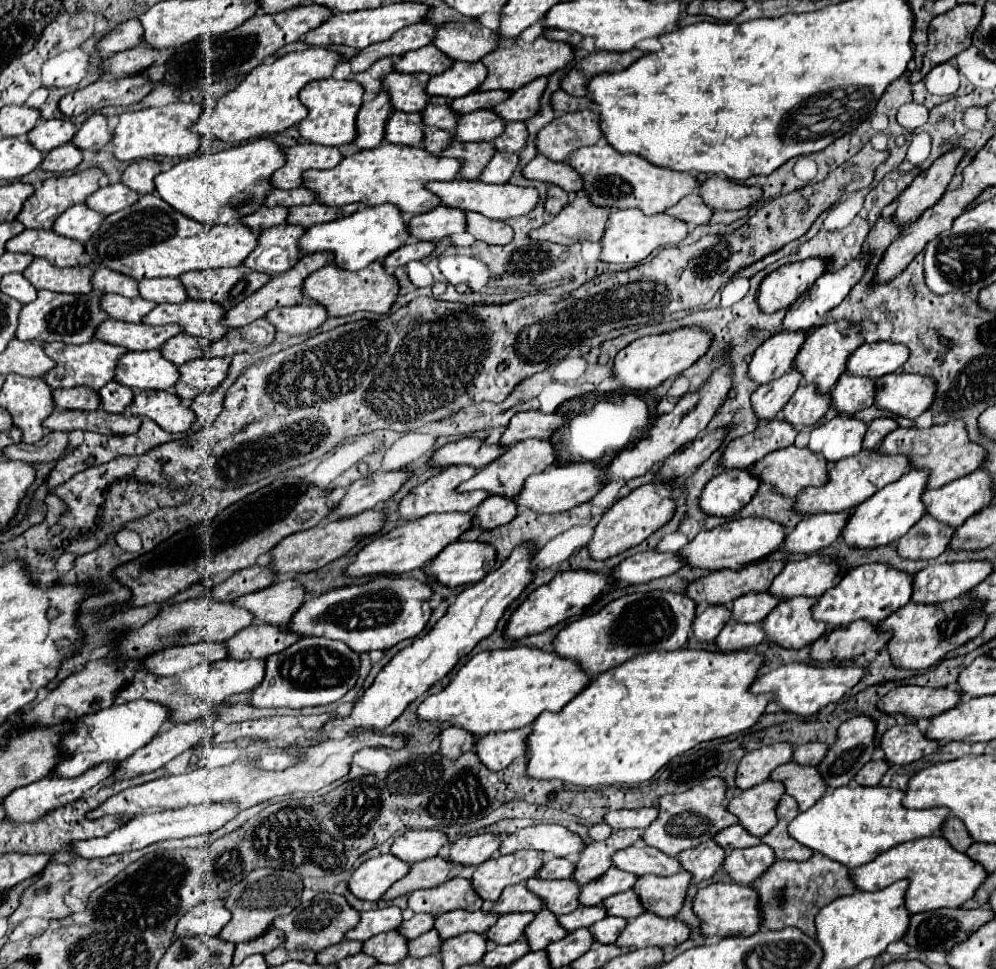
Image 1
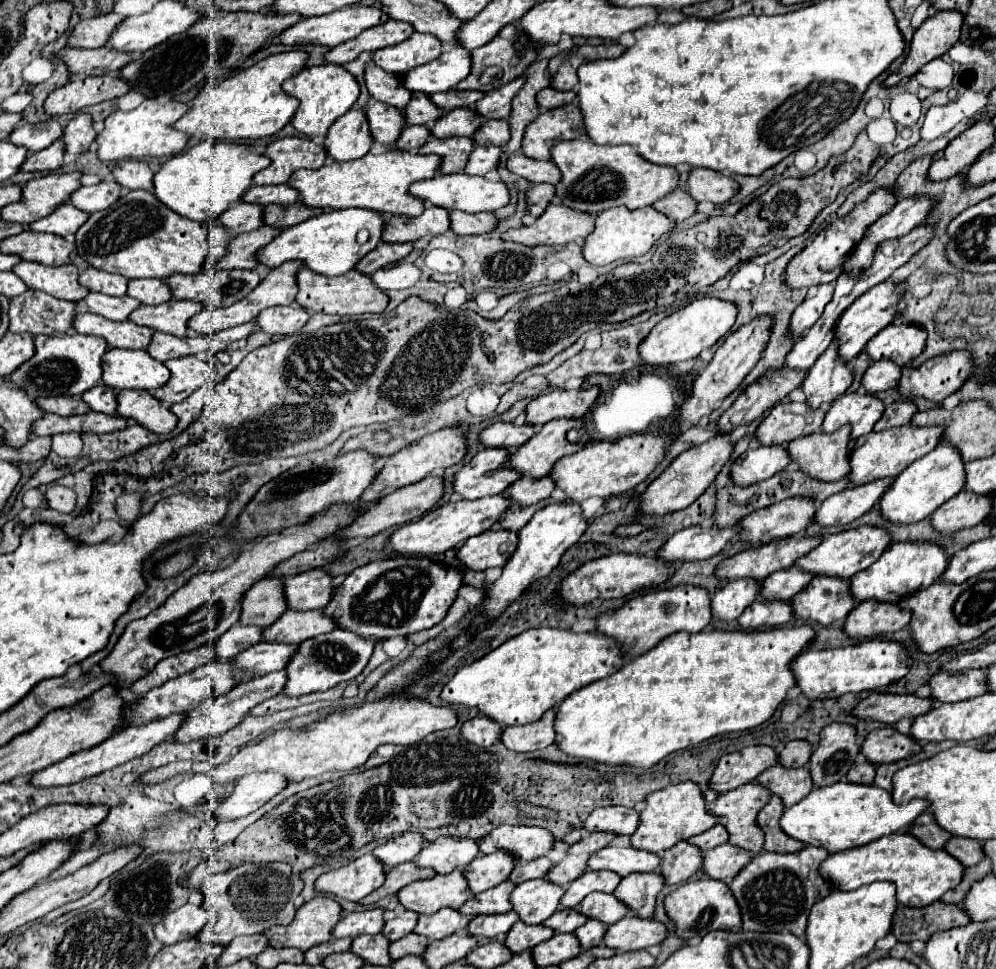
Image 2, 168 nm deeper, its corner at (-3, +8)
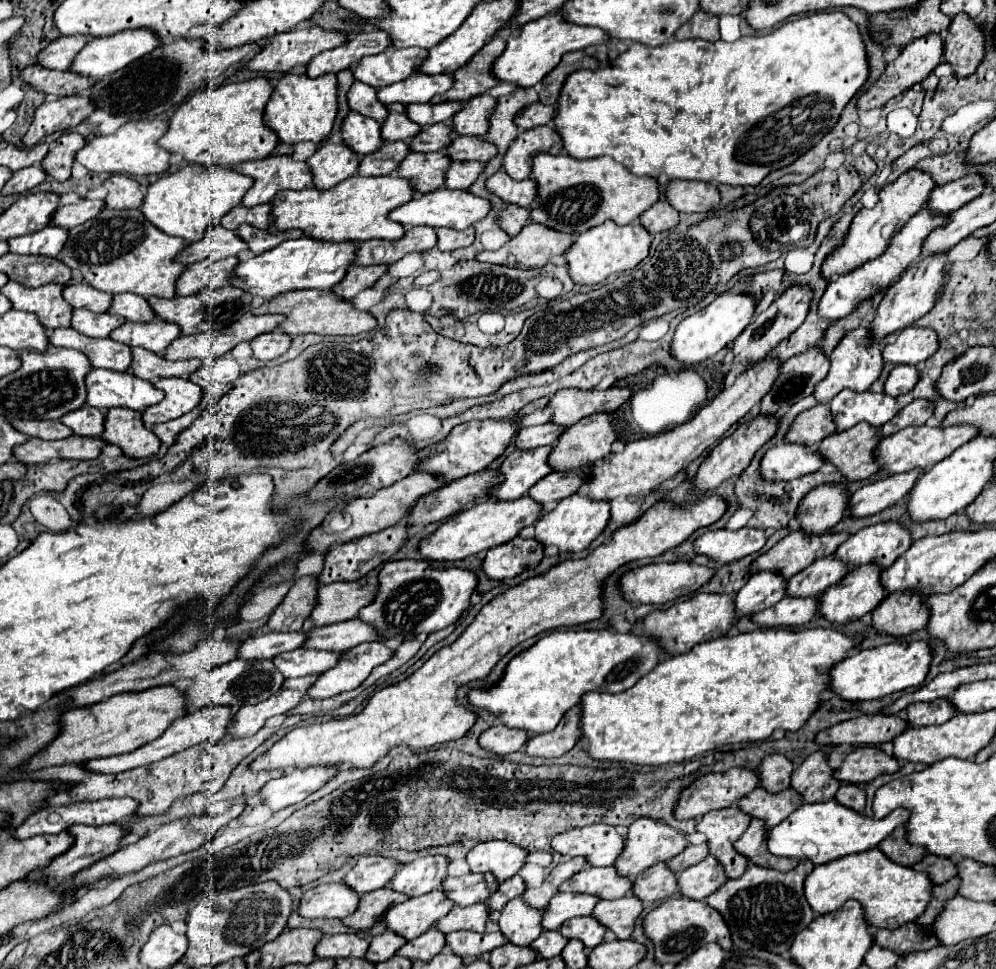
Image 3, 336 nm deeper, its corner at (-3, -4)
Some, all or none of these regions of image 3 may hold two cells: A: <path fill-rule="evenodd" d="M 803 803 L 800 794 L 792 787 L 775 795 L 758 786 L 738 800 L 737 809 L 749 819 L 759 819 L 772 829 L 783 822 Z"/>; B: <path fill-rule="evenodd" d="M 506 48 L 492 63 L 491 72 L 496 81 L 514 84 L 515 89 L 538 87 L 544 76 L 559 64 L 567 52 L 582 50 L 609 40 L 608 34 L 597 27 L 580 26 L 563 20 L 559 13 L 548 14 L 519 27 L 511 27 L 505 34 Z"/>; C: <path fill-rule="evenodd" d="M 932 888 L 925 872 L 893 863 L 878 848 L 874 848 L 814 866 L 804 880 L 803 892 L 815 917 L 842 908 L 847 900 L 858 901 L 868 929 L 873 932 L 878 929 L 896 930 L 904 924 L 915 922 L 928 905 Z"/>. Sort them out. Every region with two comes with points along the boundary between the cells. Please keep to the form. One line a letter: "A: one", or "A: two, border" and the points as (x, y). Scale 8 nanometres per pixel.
A: one
B: one
C: one

